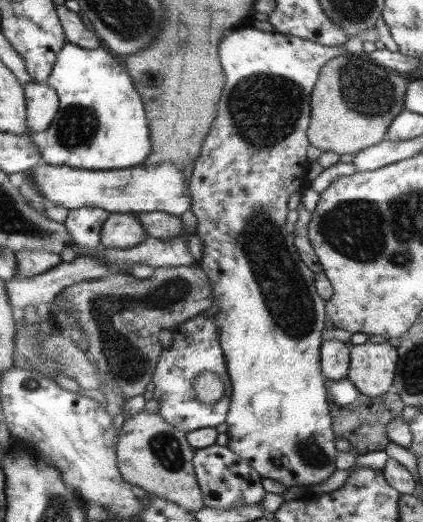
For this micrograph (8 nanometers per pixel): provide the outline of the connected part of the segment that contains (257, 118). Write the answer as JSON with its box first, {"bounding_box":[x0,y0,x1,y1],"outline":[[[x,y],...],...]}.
{"bounding_box":[188,29,344,487],"outline":[[[239,29],[227,35],[219,43],[219,61],[225,73],[225,87],[221,91],[219,109],[212,121],[207,136],[203,138],[203,145],[199,157],[193,163],[191,176],[189,177],[188,194],[191,197],[191,209],[197,219],[197,226],[193,234],[201,240],[201,256],[197,265],[203,274],[207,276],[213,305],[217,307],[217,313],[213,315],[213,323],[217,328],[217,339],[221,346],[221,354],[225,360],[225,368],[231,382],[231,396],[228,413],[225,418],[227,424],[226,435],[229,448],[240,459],[243,459],[261,478],[271,479],[281,485],[289,487],[305,487],[315,485],[328,479],[336,470],[336,449],[334,447],[334,434],[329,414],[325,377],[320,369],[319,347],[321,345],[321,331],[327,320],[323,299],[316,292],[312,271],[301,261],[294,243],[291,227],[285,223],[287,217],[287,199],[292,193],[300,192],[306,185],[307,169],[309,163],[305,157],[308,141],[306,129],[310,120],[310,95],[317,81],[320,68],[339,55],[344,55],[343,46],[327,47],[319,45],[308,39],[301,39],[292,35],[283,35],[279,32],[257,31],[257,29]]]}

